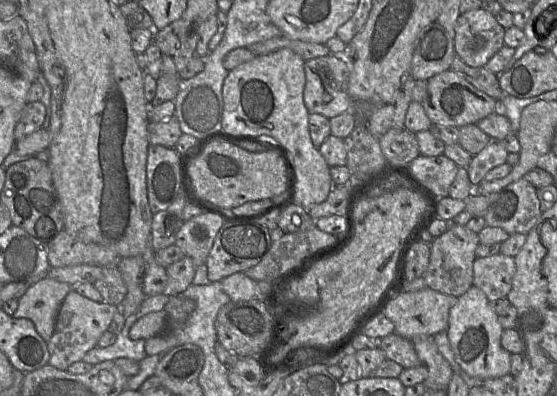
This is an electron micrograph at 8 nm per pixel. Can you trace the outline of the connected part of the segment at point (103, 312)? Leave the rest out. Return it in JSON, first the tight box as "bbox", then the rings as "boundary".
{"bbox":[47,289,117,370],"boundary":[[[74,289],[69,291],[57,316],[54,333],[47,342],[49,364],[60,370],[67,370],[73,363],[83,361],[85,354],[97,346],[100,337],[109,329],[117,312],[117,306],[105,302],[97,303]]]}

